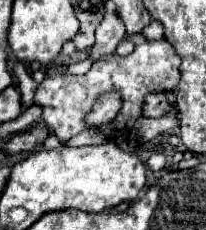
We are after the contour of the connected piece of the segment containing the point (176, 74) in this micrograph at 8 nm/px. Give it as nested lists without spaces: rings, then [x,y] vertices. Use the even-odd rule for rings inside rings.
[[[162,39],[162,41],[142,41],[142,43],[136,45],[136,49],[134,49],[128,57],[120,57],[120,55],[116,55],[116,53],[100,57],[100,59],[90,67],[90,71],[88,71],[86,75],[72,75],[72,73],[66,73],[66,71],[56,73],[54,77],[52,77],[52,75],[46,75],[44,81],[42,81],[42,83],[38,85],[38,89],[36,89],[34,103],[42,107],[42,119],[44,119],[46,125],[54,131],[54,135],[64,143],[64,141],[72,139],[74,135],[78,135],[80,131],[90,129],[90,127],[84,123],[84,115],[92,109],[92,105],[94,105],[94,101],[96,101],[96,97],[98,97],[100,93],[104,93],[104,91],[120,91],[122,97],[124,97],[124,103],[122,103],[122,111],[120,111],[120,115],[116,117],[116,121],[114,121],[108,129],[94,129],[94,131],[100,131],[100,133],[104,133],[104,135],[118,135],[118,133],[130,129],[130,127],[134,125],[134,121],[140,117],[142,105],[144,105],[144,97],[146,97],[148,93],[158,93],[158,91],[164,91],[164,93],[166,93],[166,91],[174,91],[174,89],[176,89],[176,85],[178,85],[178,81],[180,81],[180,69],[178,69],[178,67],[180,67],[180,57],[178,57],[178,53],[174,51],[174,47],[172,47],[166,39]]]

